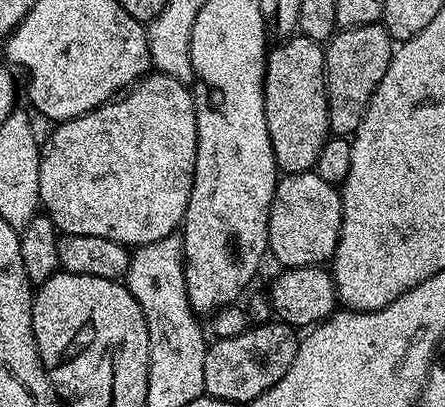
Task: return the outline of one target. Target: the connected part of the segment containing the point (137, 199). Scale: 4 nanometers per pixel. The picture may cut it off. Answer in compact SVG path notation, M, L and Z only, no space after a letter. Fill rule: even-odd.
M151 71L142 77L125 94L102 104L96 110L85 112L71 120L61 121L58 128L46 142L41 145L41 160L39 162L39 198L45 215L54 219L59 233L71 236L72 234L96 234L96 238L112 238L112 242L127 246L151 244L160 242L160 238L175 235L186 219L188 202L192 194L192 182L196 170L196 146L198 145L198 127L196 126L196 110L194 109L194 94L187 85L176 82L176 78L168 78L168 74Z

